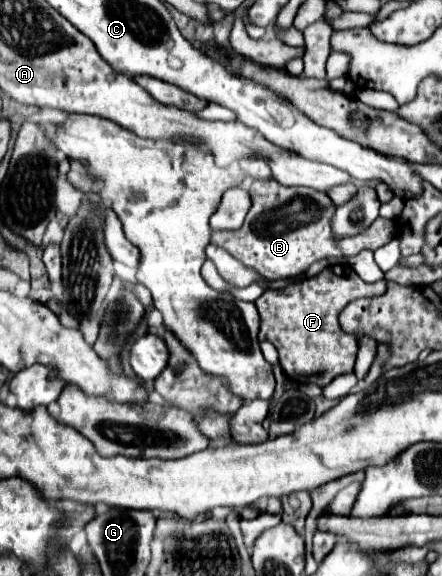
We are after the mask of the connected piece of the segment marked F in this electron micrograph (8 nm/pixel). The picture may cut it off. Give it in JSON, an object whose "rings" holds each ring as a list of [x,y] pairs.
{"rings":[[[330,265],[316,277],[304,279],[302,283],[292,283],[284,289],[274,289],[274,291],[264,291],[254,303],[260,313],[260,341],[270,341],[280,357],[280,365],[286,373],[286,377],[294,383],[314,383],[318,387],[326,387],[330,381],[334,381],[338,375],[346,375],[354,371],[354,361],[356,361],[356,337],[352,333],[342,331],[338,323],[340,311],[354,299],[362,297],[378,297],[386,291],[386,281],[376,281],[376,283],[364,283],[356,271],[350,265]]]}

